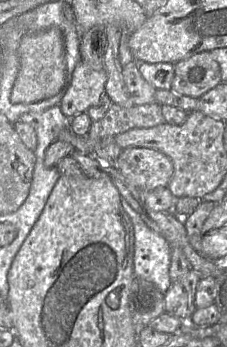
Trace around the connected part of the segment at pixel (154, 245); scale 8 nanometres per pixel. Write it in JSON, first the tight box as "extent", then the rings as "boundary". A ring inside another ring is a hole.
{"extent":[122,199,172,294],"boundary":[[[125,199],[122,201],[134,228],[134,272],[137,278],[152,282],[164,294],[172,281],[169,275],[171,246],[150,229]]]}

